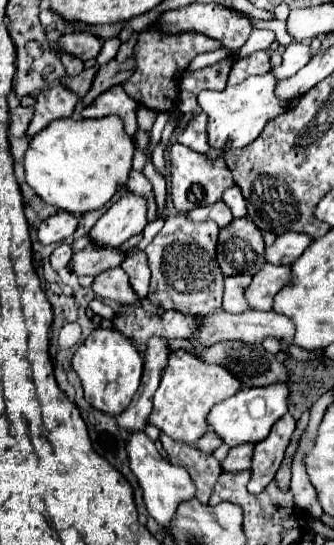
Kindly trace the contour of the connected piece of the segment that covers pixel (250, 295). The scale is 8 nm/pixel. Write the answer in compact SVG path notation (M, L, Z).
M265 263L247 287L247 303L257 311L271 311L275 293L291 281L291 269L287 265Z

